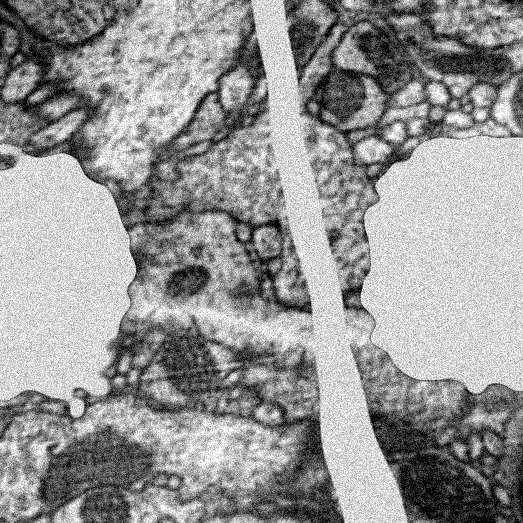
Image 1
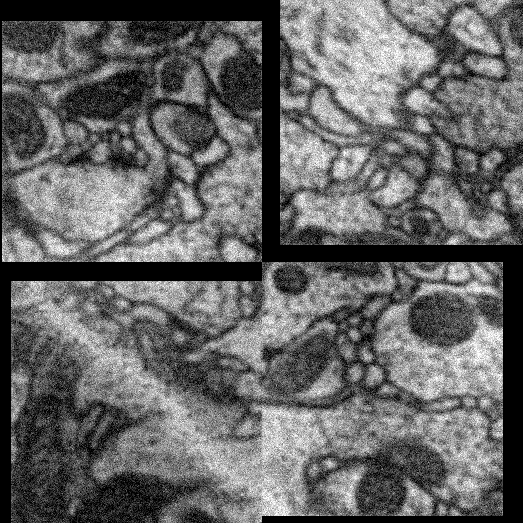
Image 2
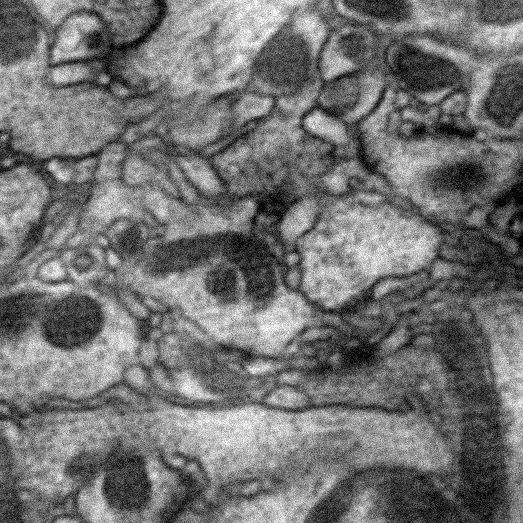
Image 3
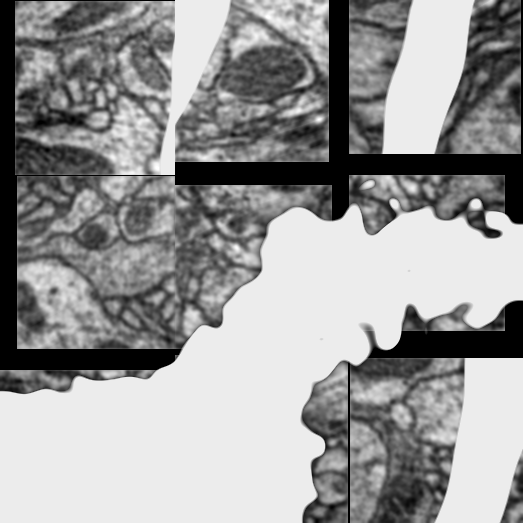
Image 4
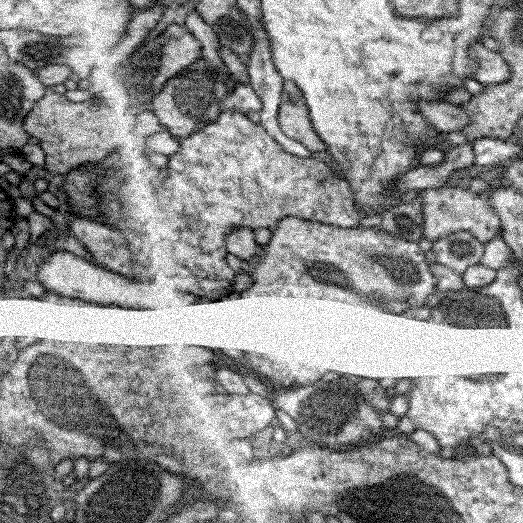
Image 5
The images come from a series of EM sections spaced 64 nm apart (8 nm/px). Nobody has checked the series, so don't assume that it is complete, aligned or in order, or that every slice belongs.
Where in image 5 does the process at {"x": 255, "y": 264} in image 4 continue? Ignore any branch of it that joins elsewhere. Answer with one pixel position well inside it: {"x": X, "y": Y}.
{"x": 493, "y": 70}

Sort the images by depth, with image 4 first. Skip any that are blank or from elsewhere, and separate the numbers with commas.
4, 3, 2, 1, 5

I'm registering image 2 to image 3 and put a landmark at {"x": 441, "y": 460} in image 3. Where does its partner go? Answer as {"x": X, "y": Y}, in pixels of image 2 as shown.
{"x": 84, "y": 471}

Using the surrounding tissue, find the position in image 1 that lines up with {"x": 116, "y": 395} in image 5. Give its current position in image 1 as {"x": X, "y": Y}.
{"x": 438, "y": 387}

